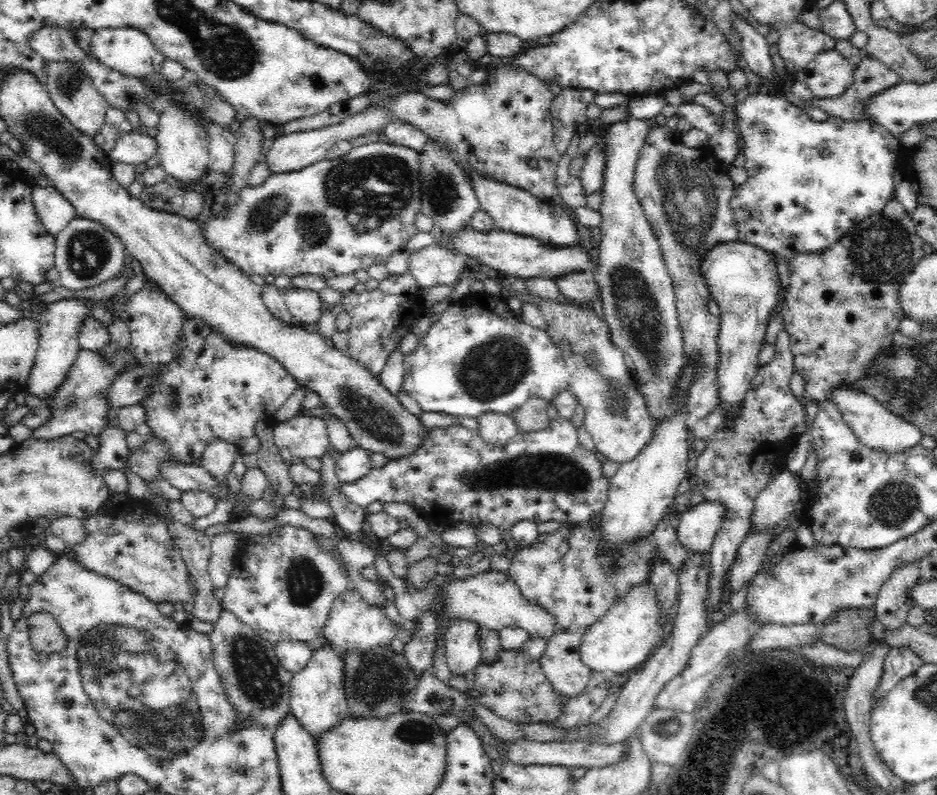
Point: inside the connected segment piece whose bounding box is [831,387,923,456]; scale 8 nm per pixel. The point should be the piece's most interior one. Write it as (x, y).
(877, 428)

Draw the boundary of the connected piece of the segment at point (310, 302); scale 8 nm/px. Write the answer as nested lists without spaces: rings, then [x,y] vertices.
[[[289,287],[283,291],[284,302],[301,326],[313,328],[321,317],[320,299],[318,293],[312,289],[298,289]]]

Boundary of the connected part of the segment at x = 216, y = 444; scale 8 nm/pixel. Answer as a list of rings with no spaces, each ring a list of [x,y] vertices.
[[[212,438],[201,454],[201,465],[221,484],[227,484],[227,476],[239,452],[235,444],[221,438]]]

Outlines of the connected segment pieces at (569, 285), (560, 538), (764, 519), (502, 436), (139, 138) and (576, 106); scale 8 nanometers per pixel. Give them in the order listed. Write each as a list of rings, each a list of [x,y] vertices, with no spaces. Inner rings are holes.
[[[594,272],[567,274],[556,279],[556,284],[567,300],[575,305],[591,306],[601,293]]]
[[[588,522],[579,525],[561,523],[559,529],[553,533],[539,534],[533,543],[518,550],[511,558],[507,573],[524,598],[548,608],[560,623],[539,660],[540,668],[552,685],[552,692],[556,693],[556,697],[560,697],[560,701],[567,702],[568,699],[583,693],[590,680],[592,672],[580,659],[583,634],[588,626],[602,618],[630,587],[648,582],[650,562],[654,556],[660,557],[651,537],[633,545],[624,545],[619,550],[616,576],[609,577],[600,557],[596,557],[595,531],[595,524]]]
[[[784,468],[774,480],[758,493],[754,512],[751,514],[753,528],[779,526],[792,514],[797,514],[803,501],[801,483],[805,483],[799,472]]]
[[[484,413],[477,418],[478,432],[487,442],[496,446],[504,446],[519,433],[519,427],[511,415]]]
[[[131,132],[120,134],[107,157],[112,164],[136,166],[146,163],[154,155],[157,155],[157,142],[146,134]]]
[[[563,88],[561,92],[552,102],[551,119],[555,148],[562,156],[574,136],[574,126],[587,121],[586,106],[593,102],[597,95],[586,89]]]

